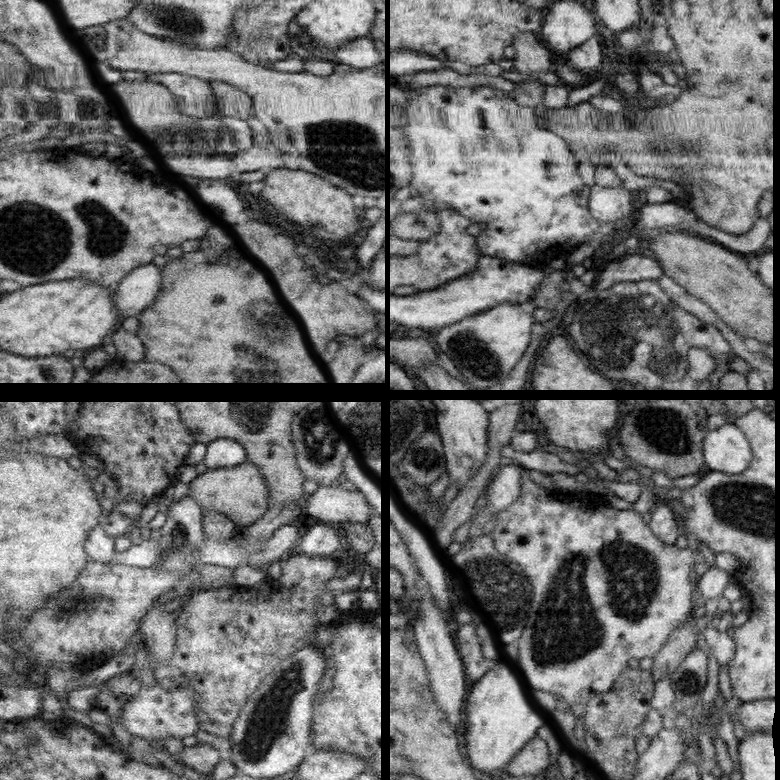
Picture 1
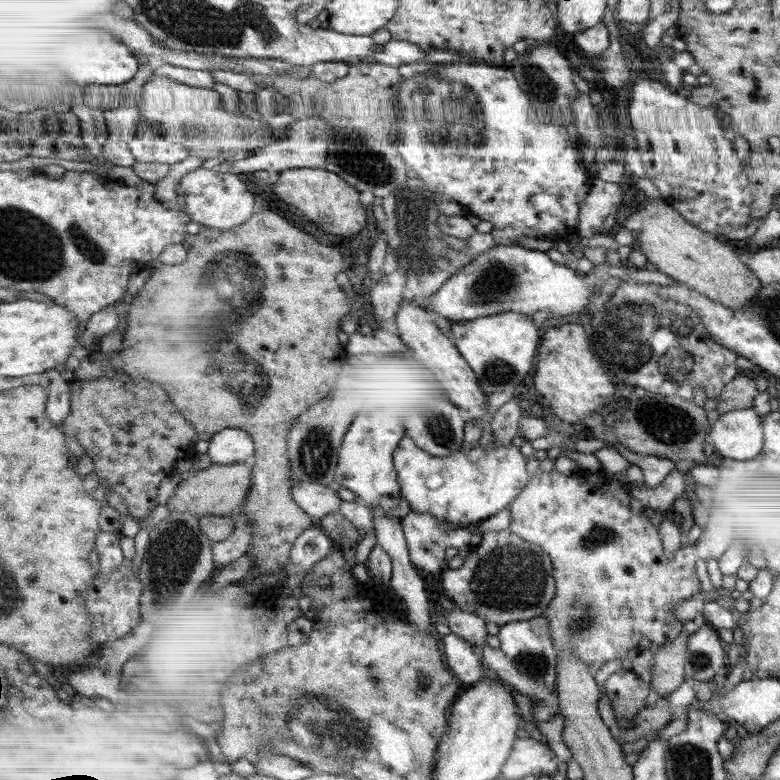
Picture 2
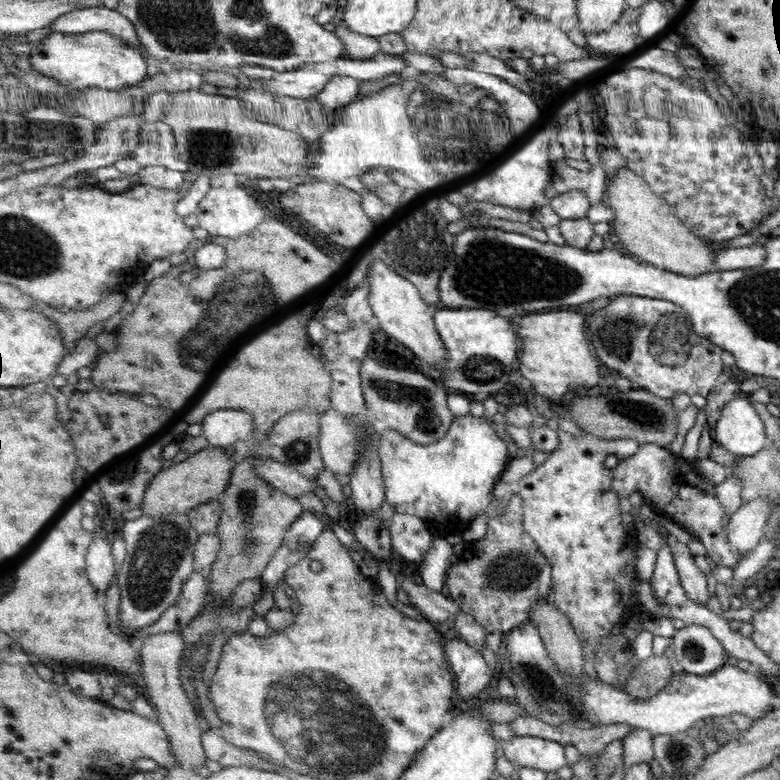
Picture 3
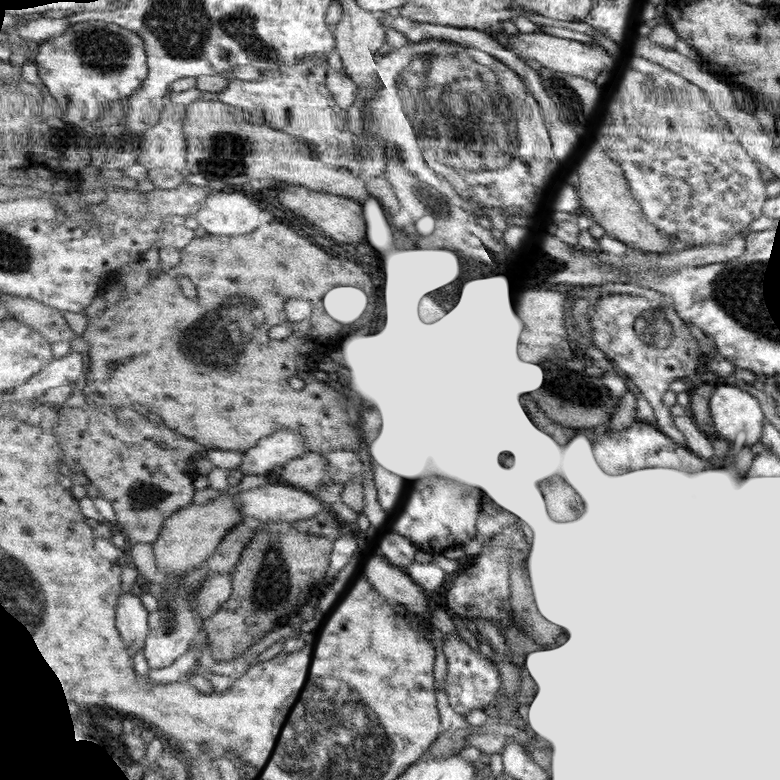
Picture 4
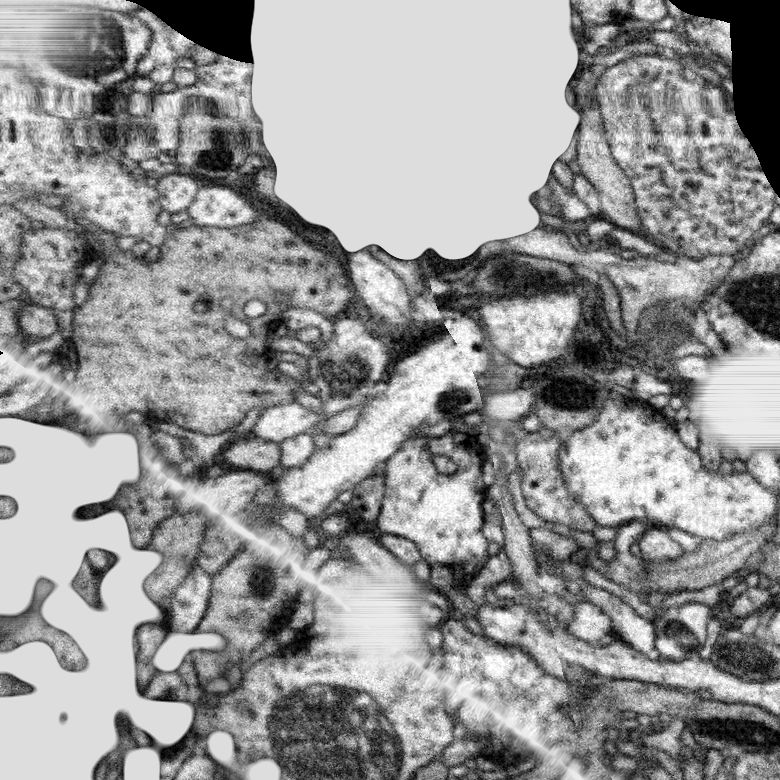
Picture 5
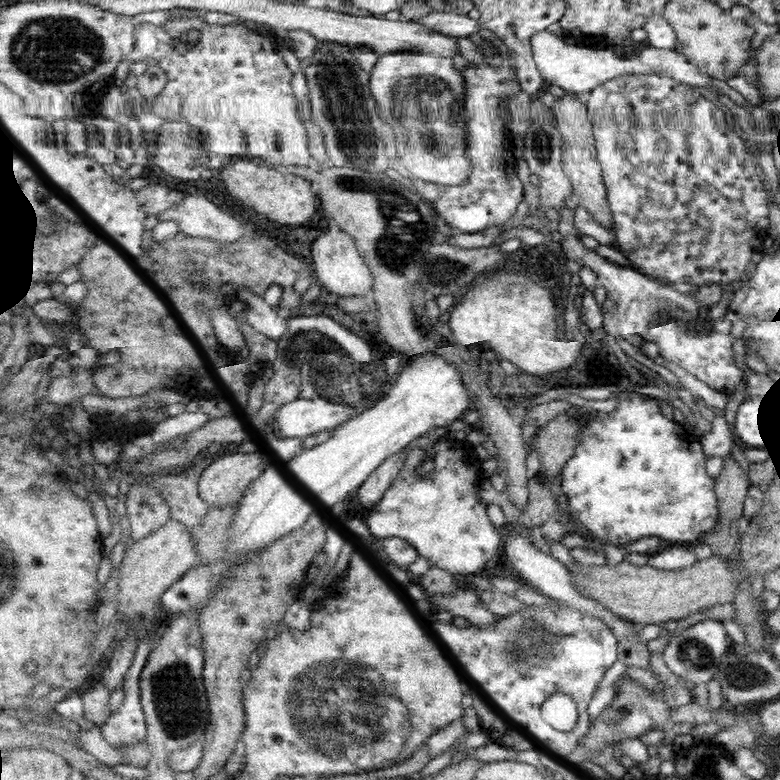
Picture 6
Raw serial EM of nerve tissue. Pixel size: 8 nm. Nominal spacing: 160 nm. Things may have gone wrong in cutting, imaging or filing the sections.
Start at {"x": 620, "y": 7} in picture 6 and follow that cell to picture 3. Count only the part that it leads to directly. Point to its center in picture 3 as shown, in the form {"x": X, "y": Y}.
{"x": 622, "y": 43}

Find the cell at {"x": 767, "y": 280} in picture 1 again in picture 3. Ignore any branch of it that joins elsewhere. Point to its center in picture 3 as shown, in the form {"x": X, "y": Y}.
{"x": 737, "y": 258}

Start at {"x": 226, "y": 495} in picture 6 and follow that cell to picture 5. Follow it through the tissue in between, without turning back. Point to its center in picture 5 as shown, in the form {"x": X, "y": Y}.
{"x": 221, "y": 498}

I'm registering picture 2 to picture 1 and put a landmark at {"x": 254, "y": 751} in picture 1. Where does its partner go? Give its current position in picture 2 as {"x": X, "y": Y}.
{"x": 256, "y": 745}

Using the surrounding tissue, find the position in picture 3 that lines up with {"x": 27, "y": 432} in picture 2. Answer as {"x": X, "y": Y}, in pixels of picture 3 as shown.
{"x": 35, "y": 442}

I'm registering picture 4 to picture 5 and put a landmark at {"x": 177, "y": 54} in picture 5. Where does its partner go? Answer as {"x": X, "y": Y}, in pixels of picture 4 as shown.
{"x": 189, "y": 61}

